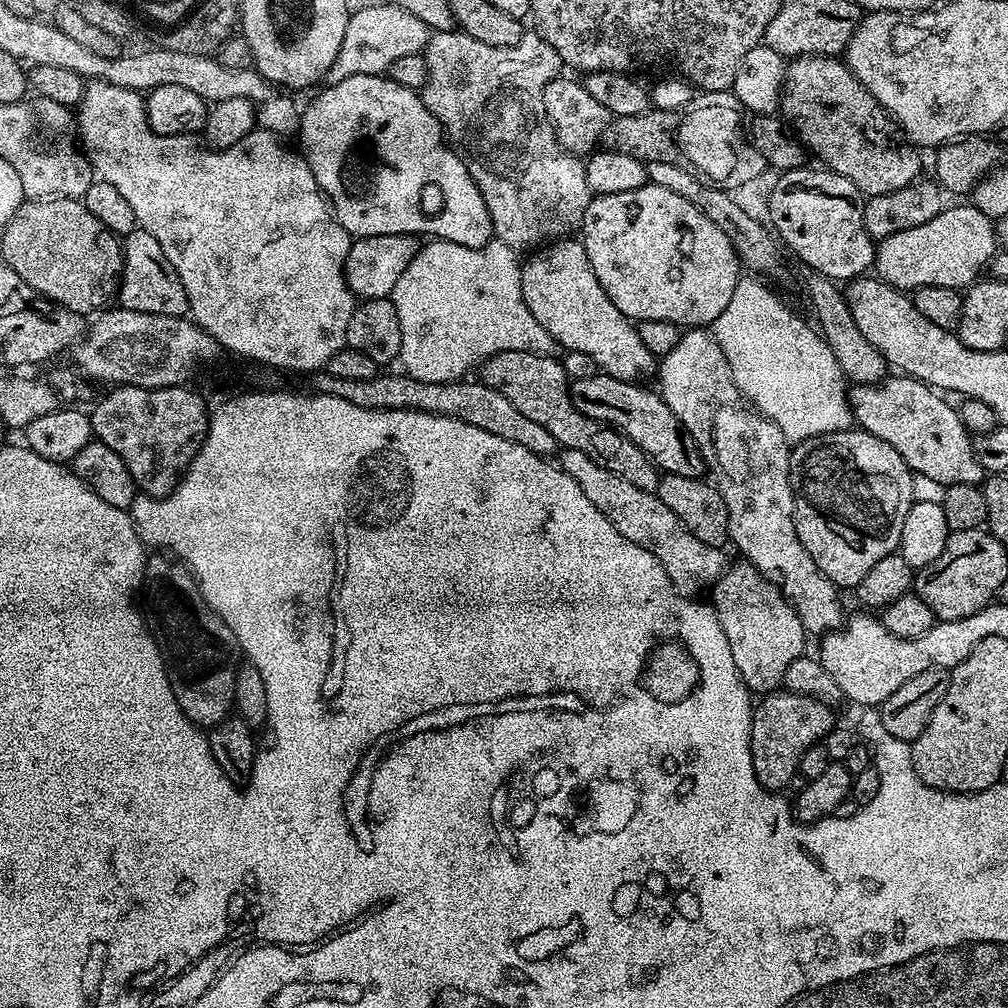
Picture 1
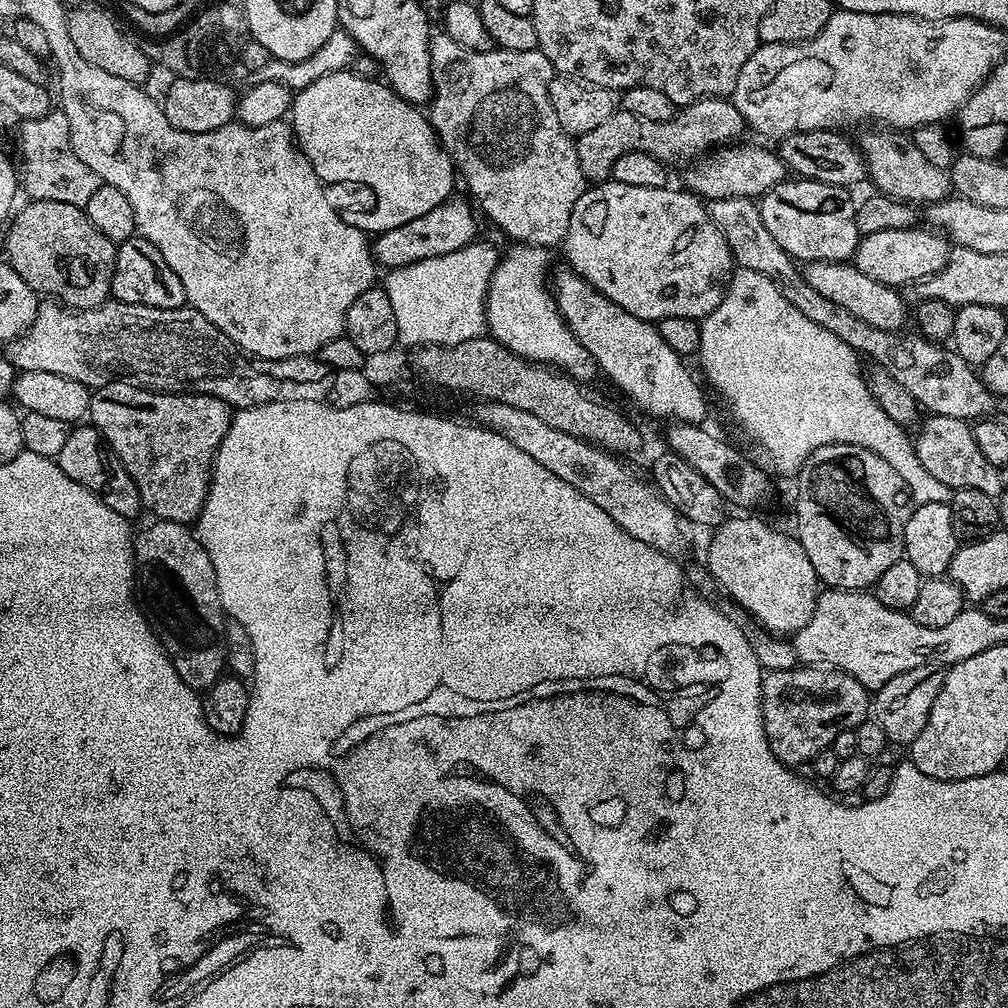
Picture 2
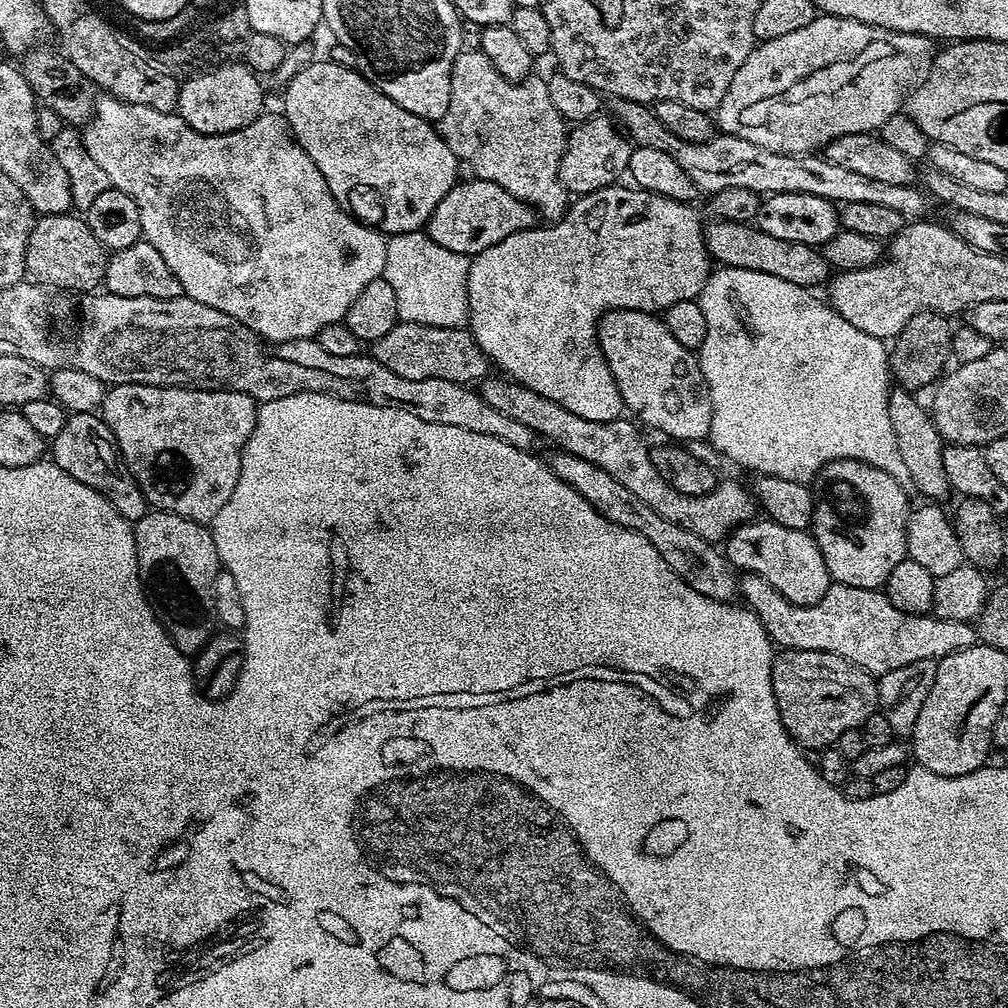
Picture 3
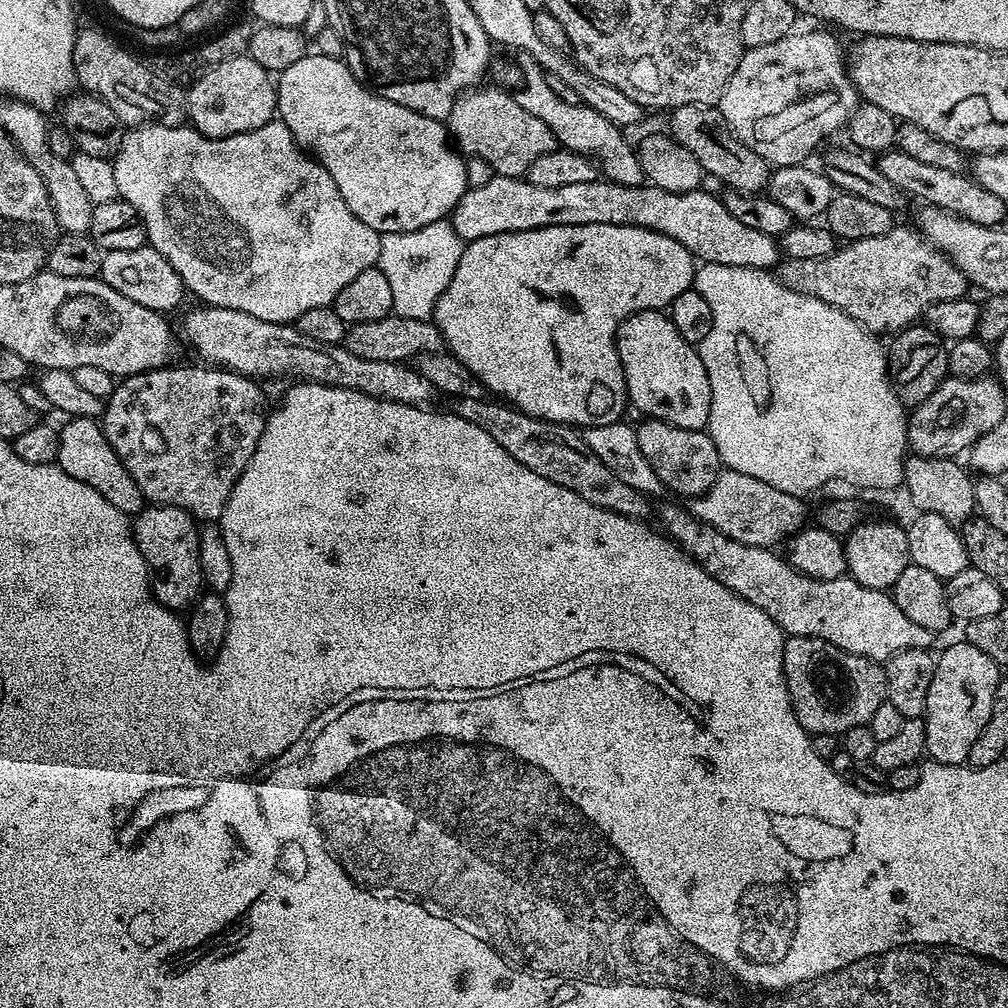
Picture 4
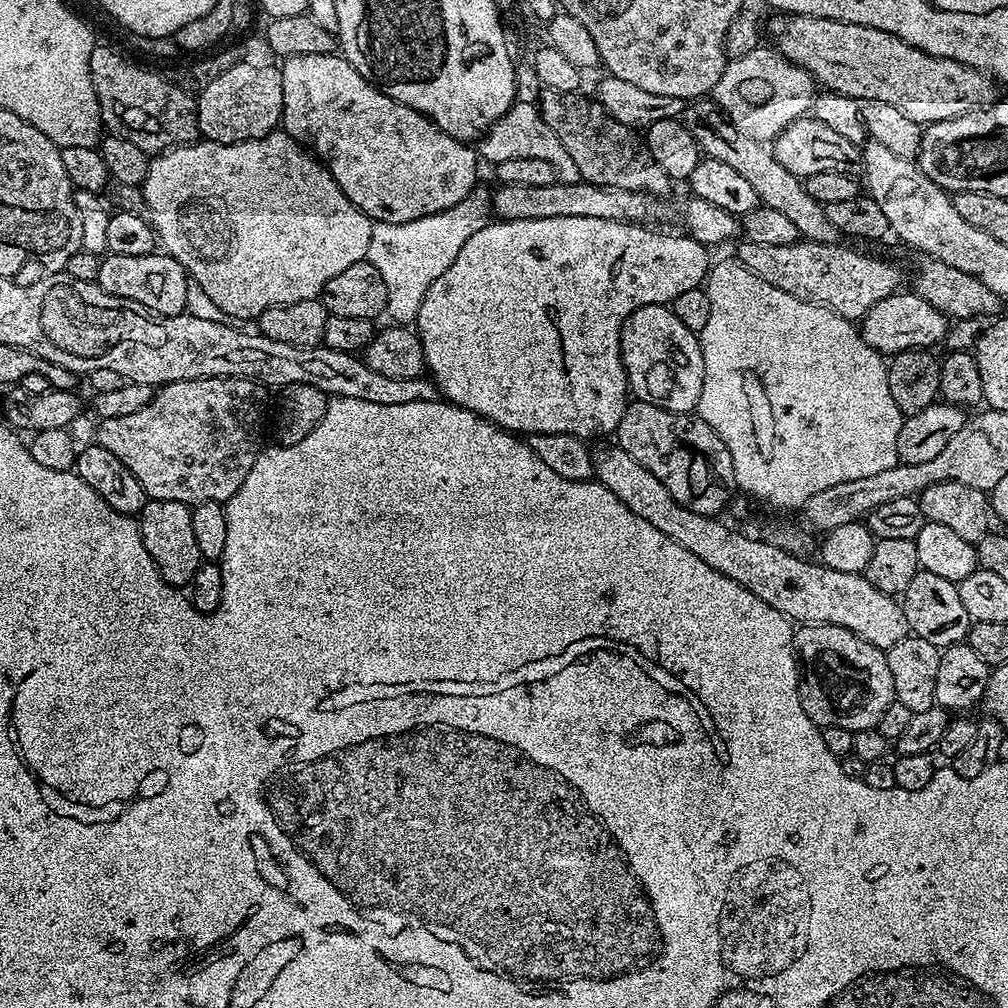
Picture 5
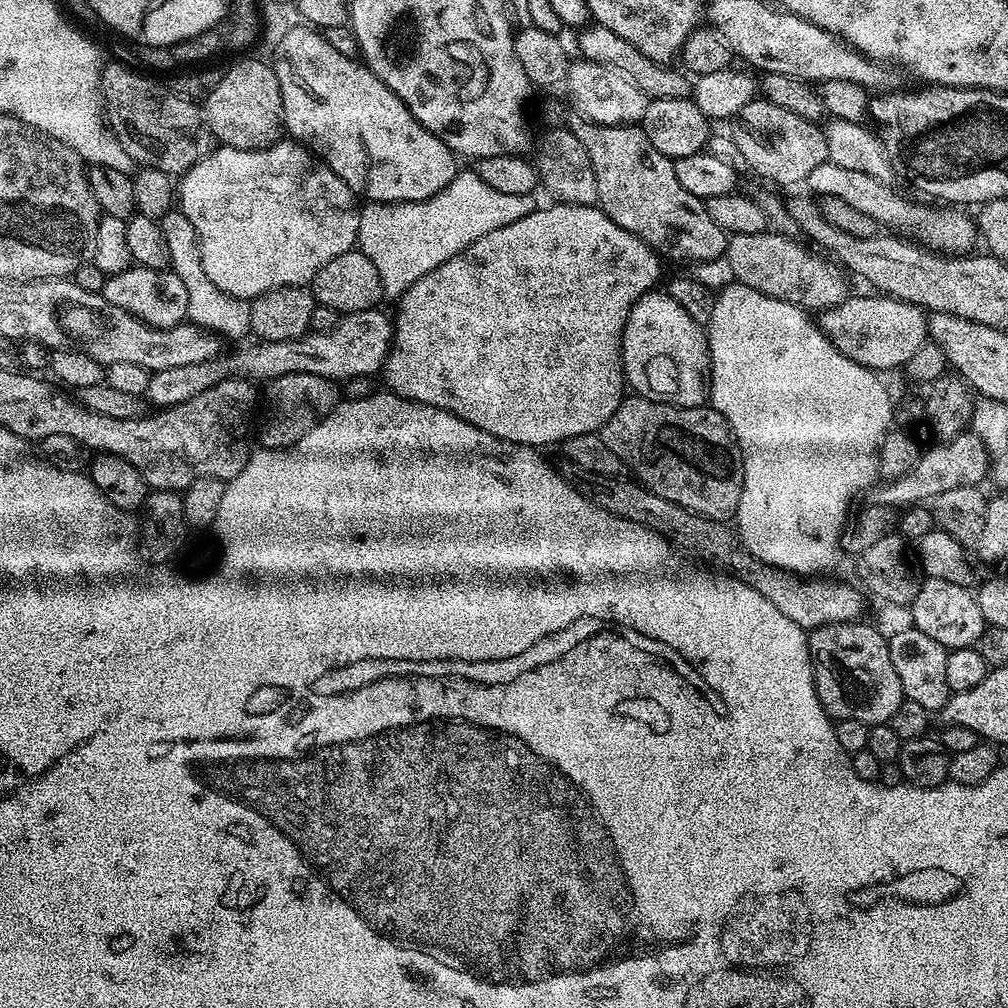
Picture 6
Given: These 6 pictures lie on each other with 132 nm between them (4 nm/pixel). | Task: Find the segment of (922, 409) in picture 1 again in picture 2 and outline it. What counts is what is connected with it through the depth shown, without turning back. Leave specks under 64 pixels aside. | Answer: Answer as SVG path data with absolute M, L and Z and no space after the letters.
M928 414L919 421L916 430L916 434L914 432L916 453L922 461L922 466L926 466L926 470L930 470L934 478L946 482L946 486L950 486L953 490L958 488L982 490L982 494L994 497L999 497L1000 493L1005 491L1006 484L1000 477L1001 469L986 462L982 450L978 450L978 442L974 442L972 424L967 419L959 420L954 417Z

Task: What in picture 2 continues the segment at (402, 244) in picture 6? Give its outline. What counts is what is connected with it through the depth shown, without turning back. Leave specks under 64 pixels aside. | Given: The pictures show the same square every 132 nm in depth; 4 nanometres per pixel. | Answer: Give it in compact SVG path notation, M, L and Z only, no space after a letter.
M473 242L454 254L426 258L422 262L393 268L382 280L384 292L394 306L398 334L404 336L467 336L485 335L486 298L490 278L496 269L498 252L488 244Z

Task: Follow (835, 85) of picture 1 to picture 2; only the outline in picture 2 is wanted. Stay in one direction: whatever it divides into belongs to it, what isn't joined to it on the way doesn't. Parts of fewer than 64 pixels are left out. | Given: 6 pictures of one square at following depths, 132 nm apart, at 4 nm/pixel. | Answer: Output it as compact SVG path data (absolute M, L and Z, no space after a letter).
M880 130L884 132L868 132L858 147L866 157L868 165L867 179L877 193L892 196L896 200L907 200L913 206L937 204L939 200L949 199L950 176L945 169L934 166L934 162L926 162L922 150L914 146L911 135L900 130Z

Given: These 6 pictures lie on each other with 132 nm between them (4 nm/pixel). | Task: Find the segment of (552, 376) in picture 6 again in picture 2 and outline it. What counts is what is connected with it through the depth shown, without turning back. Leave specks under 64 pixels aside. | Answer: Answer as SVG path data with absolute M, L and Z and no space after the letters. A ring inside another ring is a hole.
M611 178L585 187L582 198L578 198L578 202L574 206L574 214L570 218L568 232L563 238L562 249L564 248L565 254L568 255L567 267L578 273L583 280L594 285L603 296L610 298L610 302L622 306L622 310L626 310L643 320L649 319L653 322L661 320L664 316L677 316L678 318L701 321L716 309L718 302L722 302L725 292L728 291L728 281L734 275L734 261L726 238L722 238L722 230L718 230L718 226L714 226L712 213L706 207L705 201L687 190L672 187L626 186L626 182L618 182ZM519 242L513 243L511 247L505 256L503 253L497 259L496 269L490 278L486 298L487 331L492 339L506 346L506 350L514 350L514 354L522 358L551 366L570 377L579 377L582 352L576 346L568 348L572 332L560 317L556 297L546 283L546 276L544 280L540 273L541 249L534 244Z

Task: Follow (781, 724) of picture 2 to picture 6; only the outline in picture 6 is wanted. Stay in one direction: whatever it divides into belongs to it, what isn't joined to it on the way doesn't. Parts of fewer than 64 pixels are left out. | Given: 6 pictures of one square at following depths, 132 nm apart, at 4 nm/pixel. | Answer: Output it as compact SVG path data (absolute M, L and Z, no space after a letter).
M860 623L823 624L821 628L813 628L808 632L808 653L812 663L814 686L820 705L833 721L853 719L869 726L887 724L894 710L898 710L900 703L905 700L902 682L898 682L894 662L890 662L888 636L880 633L872 624Z

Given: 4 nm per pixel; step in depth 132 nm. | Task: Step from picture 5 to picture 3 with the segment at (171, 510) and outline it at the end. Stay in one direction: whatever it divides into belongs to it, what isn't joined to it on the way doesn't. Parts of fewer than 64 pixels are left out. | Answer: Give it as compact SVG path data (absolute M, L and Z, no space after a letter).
M149 510L134 527L138 570L147 595L162 610L163 625L174 646L185 656L195 657L214 635L212 587L222 565L212 533L190 518L159 510Z

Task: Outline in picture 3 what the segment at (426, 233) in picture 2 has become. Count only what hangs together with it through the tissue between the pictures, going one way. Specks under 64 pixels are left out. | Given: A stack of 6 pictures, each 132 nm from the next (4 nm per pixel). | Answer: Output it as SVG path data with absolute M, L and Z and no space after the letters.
M467 179L455 184L430 214L426 231L438 246L471 258L486 250L486 246L494 246L502 242L502 238L510 238L510 234L518 234L537 223L538 213L531 204L514 198L514 194L502 190L502 186L494 186L494 182Z

